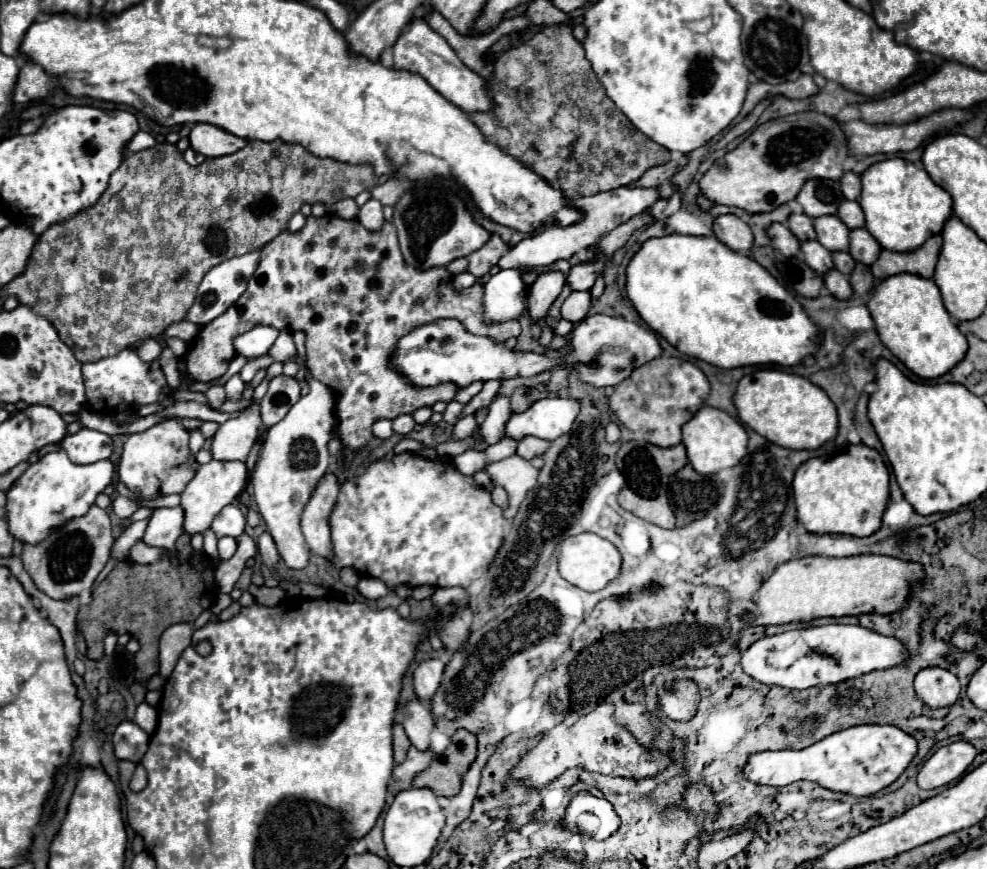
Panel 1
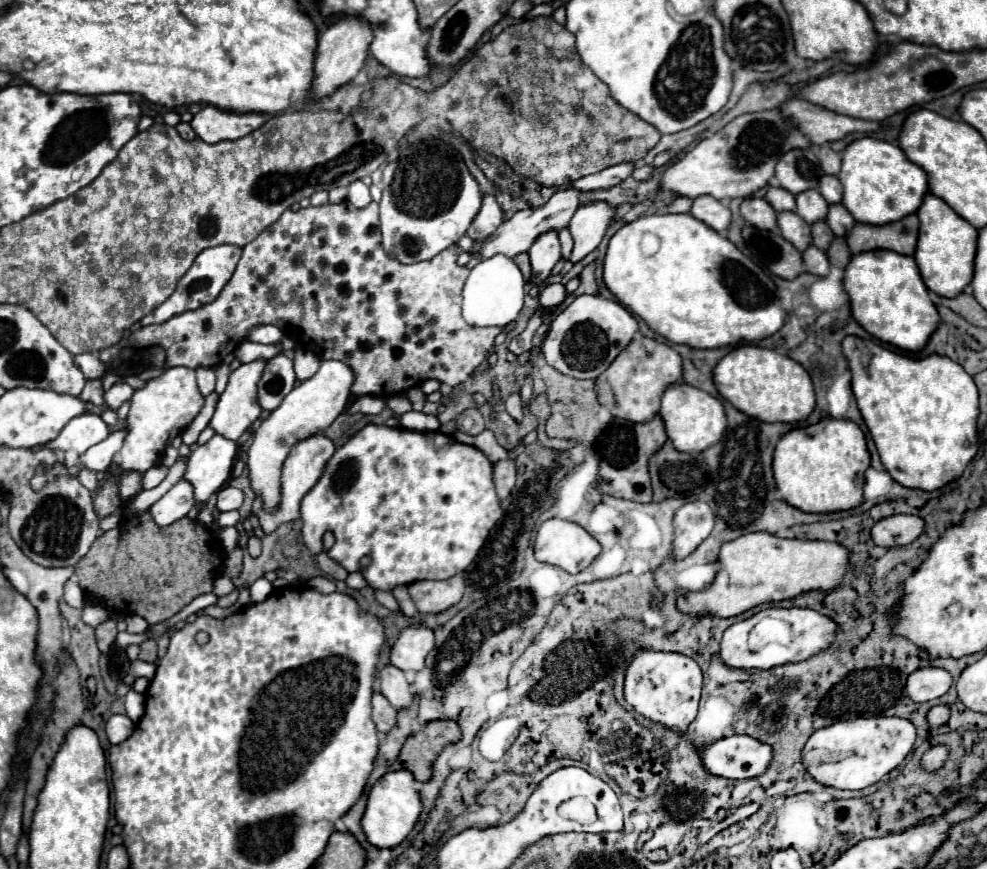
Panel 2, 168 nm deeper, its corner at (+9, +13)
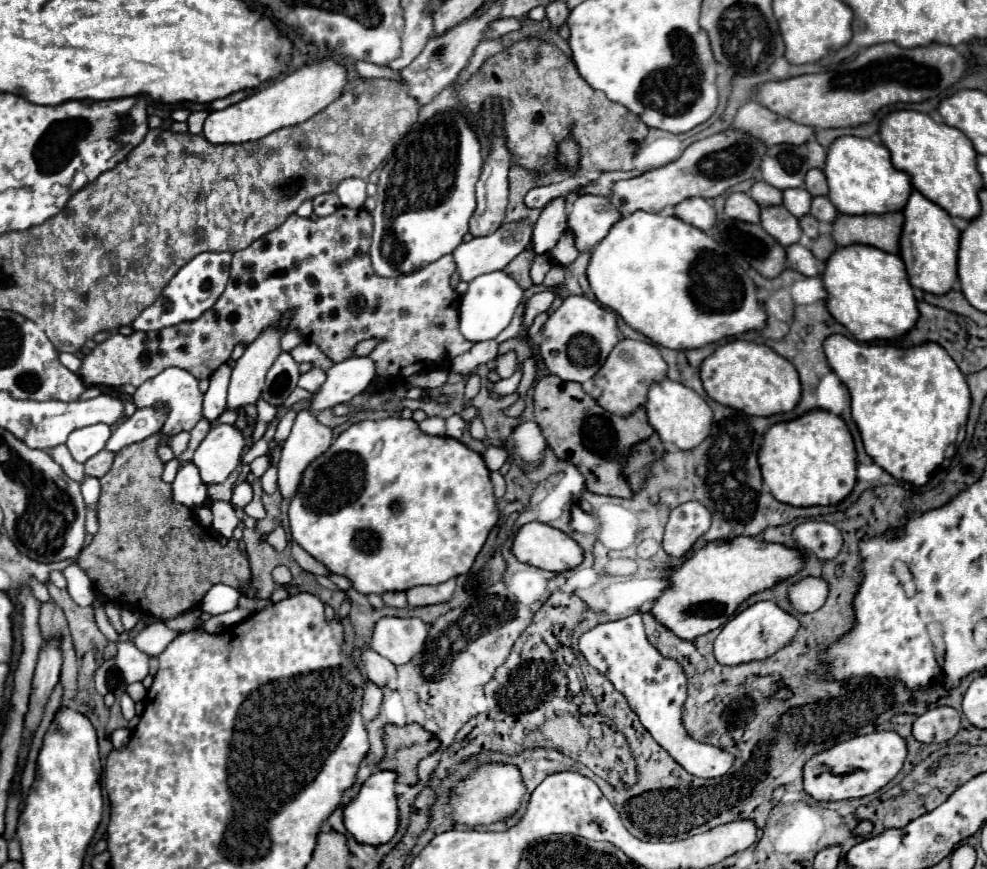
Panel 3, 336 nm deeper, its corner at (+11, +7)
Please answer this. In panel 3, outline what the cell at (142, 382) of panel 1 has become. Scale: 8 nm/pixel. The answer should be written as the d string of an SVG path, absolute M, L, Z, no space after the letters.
M60 353L60 363L64 367L68 367L72 373L78 373L80 367L82 367L82 361L76 355L72 355L72 353Z

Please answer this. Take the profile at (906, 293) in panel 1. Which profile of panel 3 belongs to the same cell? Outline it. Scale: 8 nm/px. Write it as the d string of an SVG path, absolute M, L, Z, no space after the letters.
M870 245L840 247L826 261L822 281L828 291L828 311L858 341L898 341L918 321L914 289L900 255L892 255Z

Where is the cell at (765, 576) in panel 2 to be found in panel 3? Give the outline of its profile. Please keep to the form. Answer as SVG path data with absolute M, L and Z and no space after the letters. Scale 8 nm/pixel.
M736 537L734 541L712 541L710 545L694 551L690 559L682 563L680 569L676 569L668 581L668 589L658 597L656 605L652 607L652 615L666 625L672 633L676 633L680 639L696 639L712 629L722 627L734 611L752 595L774 587L776 583L794 577L800 569L804 567L804 553L794 547L786 547L780 543L768 543L764 539L754 539L754 537Z

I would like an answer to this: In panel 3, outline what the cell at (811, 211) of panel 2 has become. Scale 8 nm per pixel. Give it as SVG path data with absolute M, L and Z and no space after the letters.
M786 189L784 193L784 207L794 215L794 217L804 217L812 209L812 195L806 193L806 189Z

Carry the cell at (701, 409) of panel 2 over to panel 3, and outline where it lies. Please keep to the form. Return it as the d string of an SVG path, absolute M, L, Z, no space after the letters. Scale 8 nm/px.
M664 379L658 385L652 385L648 391L648 401L646 401L646 413L648 413L648 421L654 427L654 431L662 437L662 441L674 449L680 451L688 451L698 447L712 431L712 419L714 413L710 409L710 405L698 395L694 393L690 387Z

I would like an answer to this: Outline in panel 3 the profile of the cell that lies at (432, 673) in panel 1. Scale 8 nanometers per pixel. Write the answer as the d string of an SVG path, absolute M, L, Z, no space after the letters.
M382 617L372 635L372 649L394 665L404 665L422 651L426 635L428 625L416 617Z

